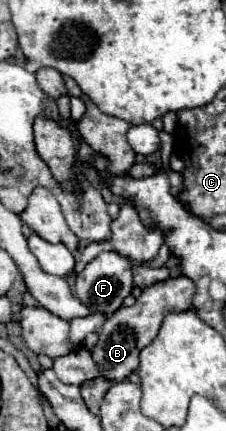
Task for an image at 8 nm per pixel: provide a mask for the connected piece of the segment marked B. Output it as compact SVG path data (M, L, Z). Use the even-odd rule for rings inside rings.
M170 277L168 281L164 281L164 285L152 285L152 287L144 289L132 307L120 307L102 325L100 339L98 339L96 347L90 349L100 373L98 373L98 377L82 383L82 397L92 413L97 415L100 413L100 405L104 401L104 395L108 393L108 389L114 383L128 381L130 373L138 369L138 353L146 345L150 345L152 339L158 335L166 313L174 313L174 311L180 313L180 311L190 309L192 295L194 295L194 283L188 277Z

